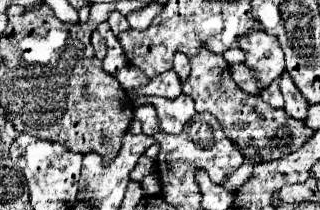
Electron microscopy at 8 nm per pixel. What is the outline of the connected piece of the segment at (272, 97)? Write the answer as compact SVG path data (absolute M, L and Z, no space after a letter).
M275 79L267 89L261 91L261 97L271 105L271 107L283 107L283 97L279 91L279 79Z

